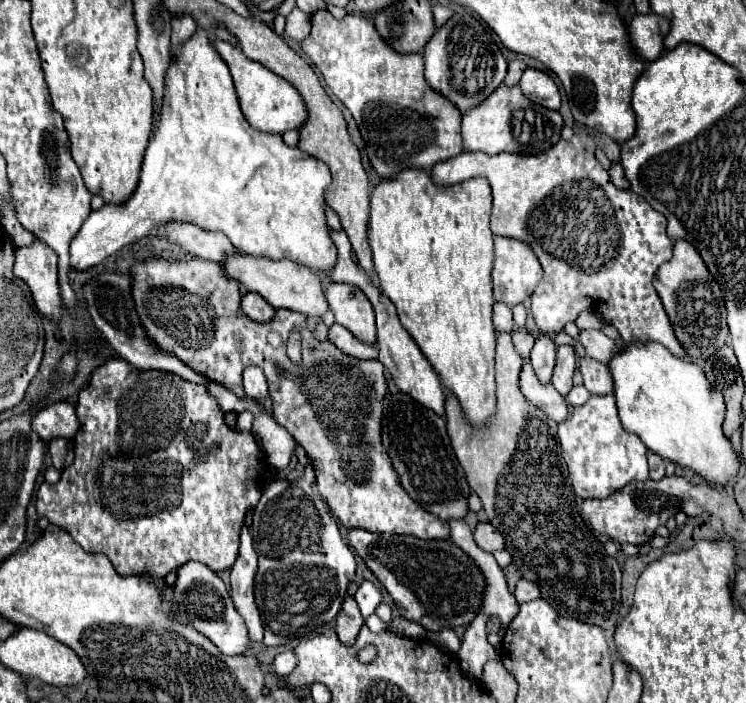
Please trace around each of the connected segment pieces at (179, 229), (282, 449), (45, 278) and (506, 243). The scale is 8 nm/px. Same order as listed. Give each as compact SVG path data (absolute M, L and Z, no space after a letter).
M165 223L159 227L159 237L173 239L175 243L183 245L191 255L217 263L223 261L227 255L239 255L239 251L223 233L203 231L201 227L189 223Z
M259 407L251 431L259 439L267 463L277 469L285 469L295 455L295 439L289 435L289 431L285 431L285 427L281 427L273 415L267 415Z
M41 239L25 247L15 247L13 273L29 285L37 309L57 321L61 315L57 253Z
M495 237L495 259L491 279L493 279L493 295L497 301L507 303L509 307L523 303L527 297L531 297L541 277L543 277L541 263L527 243L511 237Z

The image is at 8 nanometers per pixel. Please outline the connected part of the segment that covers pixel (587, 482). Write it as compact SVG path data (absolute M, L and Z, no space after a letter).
M613 393L593 395L585 405L575 407L573 415L559 425L559 443L573 489L583 499L605 499L631 481L649 479L647 447L621 427Z

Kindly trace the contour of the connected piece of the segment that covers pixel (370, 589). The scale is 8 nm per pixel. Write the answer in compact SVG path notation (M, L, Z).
M363 581L355 593L355 599L359 603L359 609L361 609L361 615L363 617L369 617L375 613L377 605L383 601L383 595L381 591L371 583L371 581Z

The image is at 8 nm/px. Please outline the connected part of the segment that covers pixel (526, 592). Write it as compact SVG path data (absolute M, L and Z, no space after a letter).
M521 579L515 587L515 595L517 595L517 601L523 603L523 601L531 601L531 599L537 599L541 597L541 589L535 587L533 581L527 581L527 579Z

